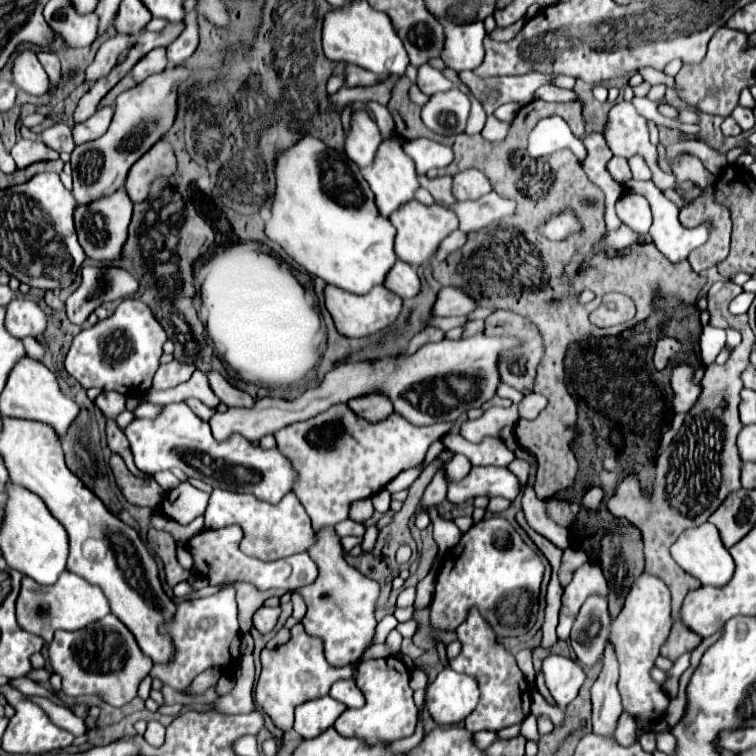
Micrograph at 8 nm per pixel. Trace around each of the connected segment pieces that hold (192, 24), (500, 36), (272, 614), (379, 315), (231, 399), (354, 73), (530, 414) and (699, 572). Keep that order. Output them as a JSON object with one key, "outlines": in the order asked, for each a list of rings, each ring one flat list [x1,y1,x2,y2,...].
{"outlines":[[[192,10,184,18,182,34,166,48,168,62,174,66,182,64,188,56,194,54,196,46,198,46,198,22,196,22,196,11]],[[520,20,520,22,516,22,516,24,508,26,508,28,496,28,496,30,490,34,490,38,496,40,496,42,508,42,508,40,512,40,512,38,522,30,524,22,526,22,526,20]],[[262,606,262,608,258,608,258,610,254,612,252,622,254,622,254,626,256,626,258,632,266,634,266,632,270,632,270,630,274,628,278,616,280,616,280,608,268,608,268,606]],[[326,286,324,296,326,296,326,308,332,314,338,332,348,338,366,338,366,336,378,334,388,326,392,326,402,312,402,298,384,286,376,286,364,296,356,296,334,286]],[[210,372,210,374,208,374,208,380,210,380,210,388,214,390,214,394,216,394,216,396,220,398,220,402,224,402,226,406,252,408,252,404,256,404,256,400,254,400,250,394,234,388,234,386,230,386,218,372]],[[348,64,346,70,344,70,344,78,346,78,346,86,372,86,376,84,380,78,386,78,386,76,376,76,360,66,354,66,354,64]],[[532,392,532,394,526,394,524,400,518,404,518,410,520,410,520,418,536,418,540,410,546,408,546,402,548,398,540,396,538,392]],[[706,522,700,528,690,528,686,532,682,532,682,536,676,540,676,544,670,548,672,550,672,558,678,562,678,566,682,570,686,570,690,576,694,576,696,580,700,580,702,584,710,584,714,588,724,588,724,584,728,584,728,580,732,580,736,564,730,556,730,552,724,548,718,530]]]}

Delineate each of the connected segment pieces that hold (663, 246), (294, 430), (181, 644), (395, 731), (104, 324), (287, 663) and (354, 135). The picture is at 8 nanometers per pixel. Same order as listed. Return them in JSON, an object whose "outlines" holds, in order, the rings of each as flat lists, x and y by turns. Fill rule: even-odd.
{"outlines":[[[648,198,652,206,652,228,650,236,656,244,656,248,670,260,670,262,682,262,688,260,690,252,704,246,710,238,710,222,704,222,696,230,684,228,678,220,678,208,668,198]],[[336,404,306,422,278,430,274,438,280,452,290,458,298,472,294,492,312,518,312,528,318,532,346,520,352,502,372,498,402,470,420,464,430,444,442,440,452,426,454,422,414,426,398,412,392,412,386,420,370,422,356,416,348,404]],[[226,586,212,596,200,598,198,602,182,602,178,604,178,612,174,622,164,624,160,632,170,634,176,646,176,656,170,664,154,664,150,670,152,678,160,678,164,684,184,690,190,682,210,666,220,666,222,672,232,674,238,654,238,640,240,640,240,624,238,624,238,606,236,606,236,590]],[[378,658,378,660,364,660,360,662,358,666,358,674,356,674,356,684,358,688,362,690,364,698,366,698,366,704,362,708,348,708,342,712,342,716,336,720,334,728,342,734,342,736,360,736,368,742,378,742,378,740,400,740,400,738,406,738,406,736,412,736,414,734,414,728,416,728,416,706,414,706,414,700,412,700,412,688,408,686,410,682,410,670,408,666,398,660,398,658]],[[126,298,112,316,100,320,96,326,82,330,66,356,66,370,84,388,116,390,130,394,132,398,144,396,150,386,154,372,160,366,162,344,166,342,164,328,156,322,150,308,138,298]],[[300,622,292,626,290,634,292,636,290,636,290,640,286,644,282,644,282,646,278,646,274,650,262,650,262,672,260,672,260,680,258,680,258,686,256,686,258,706,282,730,292,728,294,708,298,704,302,704,306,700,312,700,312,698,326,696,330,686,336,680,350,680,356,674,356,668,352,664,348,664,344,668,330,666,326,662,326,658,324,658,322,642,308,636]],[[366,110,352,114,352,130,346,136,346,154,352,162,358,164,358,168,368,168,372,164,382,140,384,138,376,122,368,116]]]}

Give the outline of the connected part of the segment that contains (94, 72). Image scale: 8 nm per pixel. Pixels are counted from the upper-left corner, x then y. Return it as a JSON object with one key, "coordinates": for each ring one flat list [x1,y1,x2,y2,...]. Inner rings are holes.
{"coordinates":[[116,34,114,38,106,40,100,50,96,52,96,58,94,62,86,68,86,80,94,82,102,76,106,76,110,72,110,68,116,66,116,60,118,56,134,42,134,36,128,36,128,34]]}

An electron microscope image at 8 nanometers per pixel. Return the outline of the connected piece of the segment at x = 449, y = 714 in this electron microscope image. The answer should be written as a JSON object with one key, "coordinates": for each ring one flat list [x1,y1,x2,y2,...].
{"coordinates":[[444,668,426,688,426,708,438,724,462,722,478,704,478,680]]}

